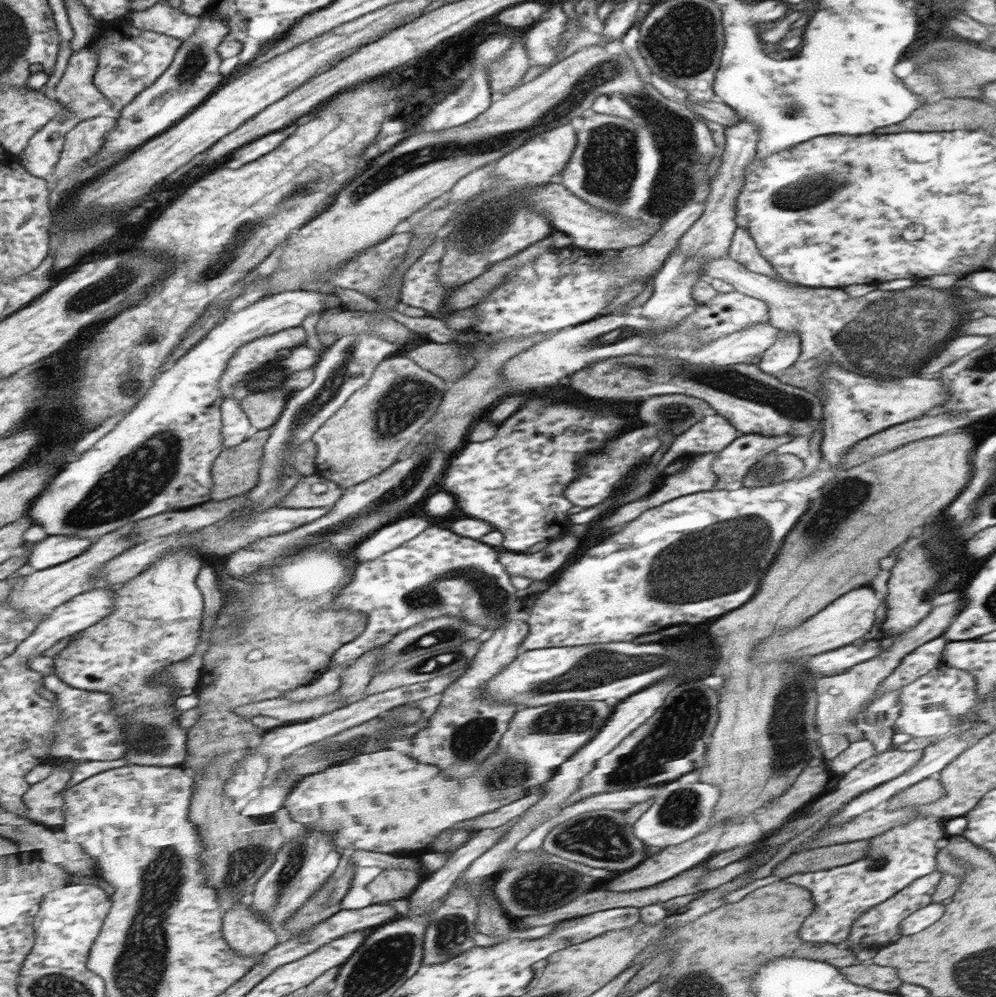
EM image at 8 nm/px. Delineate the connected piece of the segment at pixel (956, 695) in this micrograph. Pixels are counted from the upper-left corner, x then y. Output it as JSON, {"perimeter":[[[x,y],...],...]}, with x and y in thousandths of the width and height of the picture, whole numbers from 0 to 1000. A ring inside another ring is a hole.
{"perimeter":[[[946,664],[922,683],[904,689],[904,703],[908,706],[950,706],[950,710],[956,714],[956,720],[960,723],[966,722],[966,717],[972,716],[972,713],[976,713],[976,709],[984,705],[984,700],[980,698],[982,683],[973,675],[964,670],[950,668]]]}

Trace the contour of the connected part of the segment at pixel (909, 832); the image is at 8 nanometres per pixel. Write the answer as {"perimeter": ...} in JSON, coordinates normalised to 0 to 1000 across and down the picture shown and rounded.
{"perimeter":[[[924,808],[916,809],[918,809],[916,826],[904,826],[906,830],[898,830],[888,839],[876,841],[871,859],[867,859],[865,863],[832,873],[798,877],[787,883],[790,887],[814,895],[814,903],[818,907],[818,914],[803,930],[803,943],[849,950],[847,946],[852,943],[859,923],[912,891],[921,882],[941,874],[940,859],[943,857],[944,848],[951,842],[950,830],[946,830],[942,822],[934,824],[928,822],[930,818],[922,818],[920,809]]]}

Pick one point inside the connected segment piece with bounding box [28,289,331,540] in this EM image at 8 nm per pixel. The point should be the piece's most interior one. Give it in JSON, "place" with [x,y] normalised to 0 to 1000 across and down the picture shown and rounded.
{"place":[161,458]}

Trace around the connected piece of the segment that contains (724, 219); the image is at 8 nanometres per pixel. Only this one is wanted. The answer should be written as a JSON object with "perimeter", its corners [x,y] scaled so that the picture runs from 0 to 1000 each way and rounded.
{"perimeter":[[[743,120],[739,125],[728,127],[729,145],[719,176],[715,179],[714,193],[709,200],[709,207],[702,221],[685,237],[683,244],[674,252],[673,259],[666,265],[665,271],[657,278],[657,293],[644,307],[641,314],[659,323],[659,331],[671,331],[679,328],[693,313],[700,313],[701,305],[695,297],[695,289],[701,281],[708,280],[707,265],[711,261],[731,258],[739,227],[739,199],[747,187],[749,166],[760,154],[761,125]]]}

